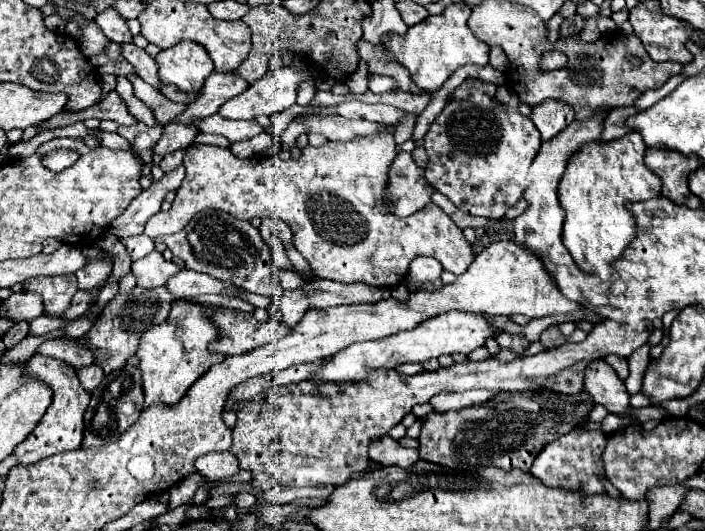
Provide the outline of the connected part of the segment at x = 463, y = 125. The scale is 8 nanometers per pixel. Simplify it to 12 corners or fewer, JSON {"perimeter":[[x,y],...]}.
{"perimeter":[[481,90],[425,134],[425,178],[503,218],[541,138]]}

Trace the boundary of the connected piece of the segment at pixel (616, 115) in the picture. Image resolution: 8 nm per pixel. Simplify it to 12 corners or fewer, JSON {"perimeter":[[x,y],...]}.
{"perimeter":[[613,108],[603,122],[599,142],[631,132],[625,120],[637,108]]}

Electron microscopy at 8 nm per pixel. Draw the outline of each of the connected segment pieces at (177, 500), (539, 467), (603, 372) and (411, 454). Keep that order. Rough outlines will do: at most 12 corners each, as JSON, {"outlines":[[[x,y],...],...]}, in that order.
{"outlines":[[[197,474],[187,476],[169,490],[169,508],[191,502],[201,486],[209,480]],[[577,428],[549,442],[531,474],[551,488],[605,492],[605,434]],[[605,360],[587,366],[583,390],[623,414],[629,394]],[[389,436],[379,438],[369,448],[371,460],[377,450],[387,456],[385,466],[415,466],[419,450],[403,448]]]}

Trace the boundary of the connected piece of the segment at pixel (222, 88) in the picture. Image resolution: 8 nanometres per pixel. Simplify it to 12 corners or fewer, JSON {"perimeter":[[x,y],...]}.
{"perimeter":[[211,72],[173,122],[195,124],[249,84],[237,72]]}

